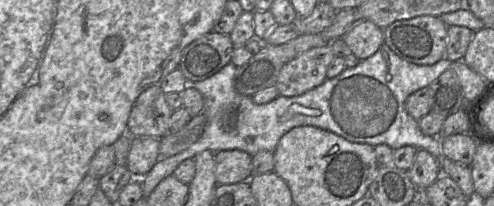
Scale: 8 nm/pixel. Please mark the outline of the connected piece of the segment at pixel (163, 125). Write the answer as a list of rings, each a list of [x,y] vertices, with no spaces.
[[[152,86],[136,99],[127,123],[132,137],[162,138],[169,132],[169,120],[174,110],[166,102],[160,86]]]

